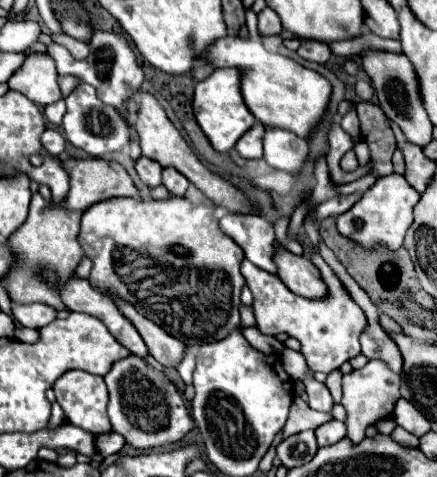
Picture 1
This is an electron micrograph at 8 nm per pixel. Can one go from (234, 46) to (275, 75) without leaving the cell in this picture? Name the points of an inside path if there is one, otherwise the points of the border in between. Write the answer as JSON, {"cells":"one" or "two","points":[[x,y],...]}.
{"cells":"one","points":[[252,60]]}

